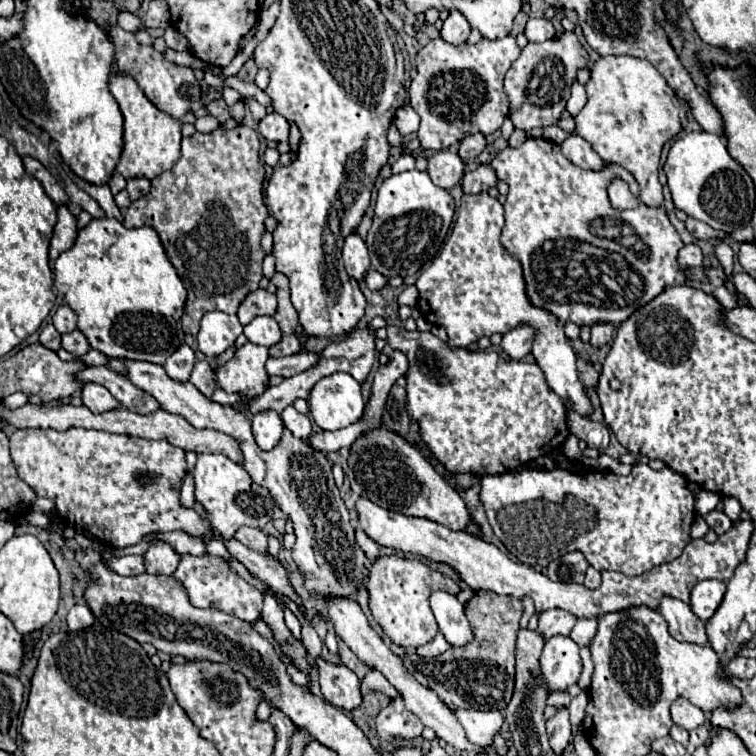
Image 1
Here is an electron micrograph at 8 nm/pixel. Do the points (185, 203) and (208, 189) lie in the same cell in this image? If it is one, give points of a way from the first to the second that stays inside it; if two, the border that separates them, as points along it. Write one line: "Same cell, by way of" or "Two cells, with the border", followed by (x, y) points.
Same cell, by way of (196, 197)

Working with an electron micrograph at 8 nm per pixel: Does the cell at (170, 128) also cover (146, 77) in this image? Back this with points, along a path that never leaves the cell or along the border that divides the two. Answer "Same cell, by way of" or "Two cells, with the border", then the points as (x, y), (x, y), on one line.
Two cells, with the border (115, 68), (119, 69), (119, 72), (123, 74), (132, 76), (137, 81), (139, 88), (145, 93), (145, 96), (159, 110), (173, 118), (179, 119)

